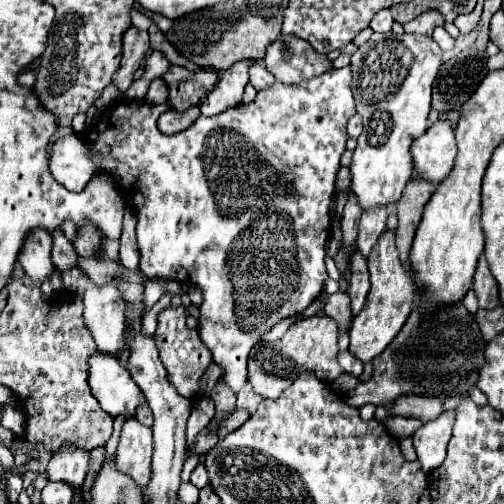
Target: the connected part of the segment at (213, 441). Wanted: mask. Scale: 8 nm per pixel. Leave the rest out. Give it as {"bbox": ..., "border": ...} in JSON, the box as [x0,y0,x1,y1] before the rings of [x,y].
{"bbox":[194,427,218,455],"border":[[[205,427],[197,436],[194,450],[198,455],[202,455],[213,448],[218,442],[217,433],[210,433]]]}

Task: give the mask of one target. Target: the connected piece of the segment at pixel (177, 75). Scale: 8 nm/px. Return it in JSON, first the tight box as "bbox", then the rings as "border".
{"bbox":[163,65,217,111],"border":[[[171,65],[169,71],[163,75],[165,83],[169,85],[171,105],[177,111],[185,111],[193,105],[199,105],[205,95],[217,85],[217,73],[209,69],[189,71],[185,67]]]}

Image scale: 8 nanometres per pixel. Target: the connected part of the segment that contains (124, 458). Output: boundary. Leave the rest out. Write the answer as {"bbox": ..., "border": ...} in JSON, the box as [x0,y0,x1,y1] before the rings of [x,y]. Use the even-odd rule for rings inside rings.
{"bbox":[115,419,153,487],"border":[[[127,419],[123,423],[121,439],[115,451],[117,469],[129,475],[139,487],[145,487],[149,485],[151,477],[151,455],[153,455],[151,429],[141,425],[137,419]]]}

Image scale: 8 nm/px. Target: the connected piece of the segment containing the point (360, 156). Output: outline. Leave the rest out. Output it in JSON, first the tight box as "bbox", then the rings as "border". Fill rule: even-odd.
{"bbox":[351,33,441,211],"border":[[[373,33],[367,43],[363,43],[351,55],[351,71],[353,71],[353,97],[357,113],[363,117],[363,133],[357,139],[357,147],[351,159],[351,191],[361,205],[363,211],[375,209],[379,205],[397,203],[407,181],[413,175],[413,157],[411,143],[423,135],[429,127],[429,109],[431,109],[431,85],[441,67],[441,49],[439,45],[423,35],[397,35],[389,33]]]}

